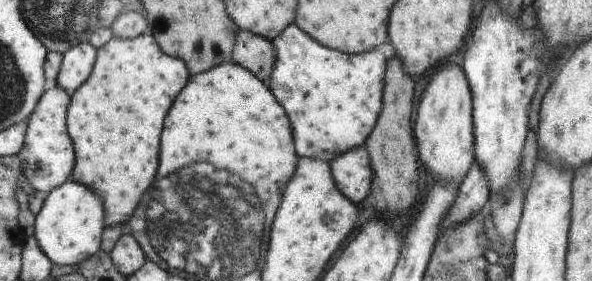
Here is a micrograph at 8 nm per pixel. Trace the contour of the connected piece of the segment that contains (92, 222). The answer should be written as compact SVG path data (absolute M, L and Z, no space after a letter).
M70 179L48 193L40 212L35 215L33 236L52 263L76 265L98 253L105 226L105 206L101 197L85 185Z

